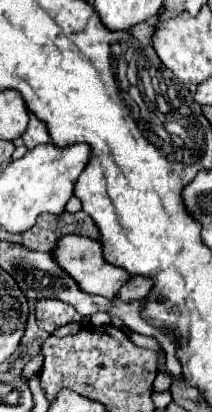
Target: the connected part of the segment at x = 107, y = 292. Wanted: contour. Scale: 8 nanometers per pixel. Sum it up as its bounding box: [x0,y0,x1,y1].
[54,235,132,299]

